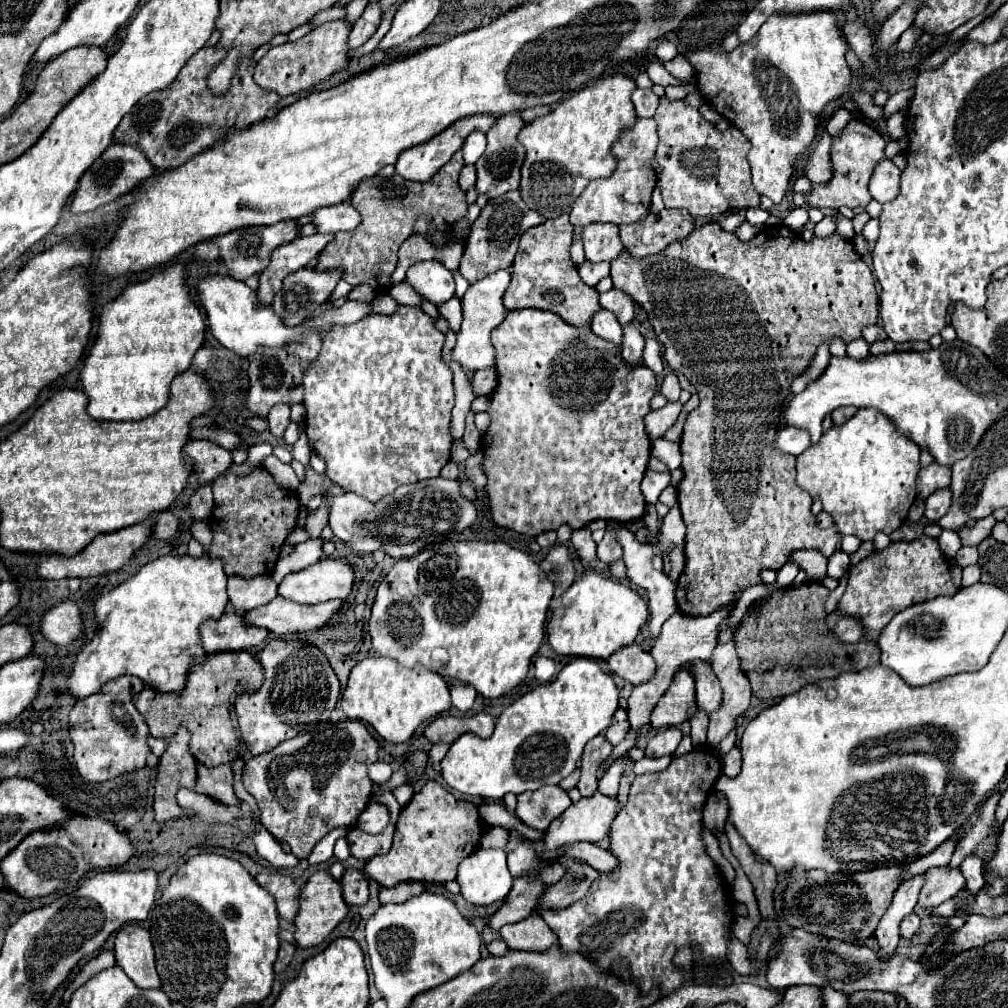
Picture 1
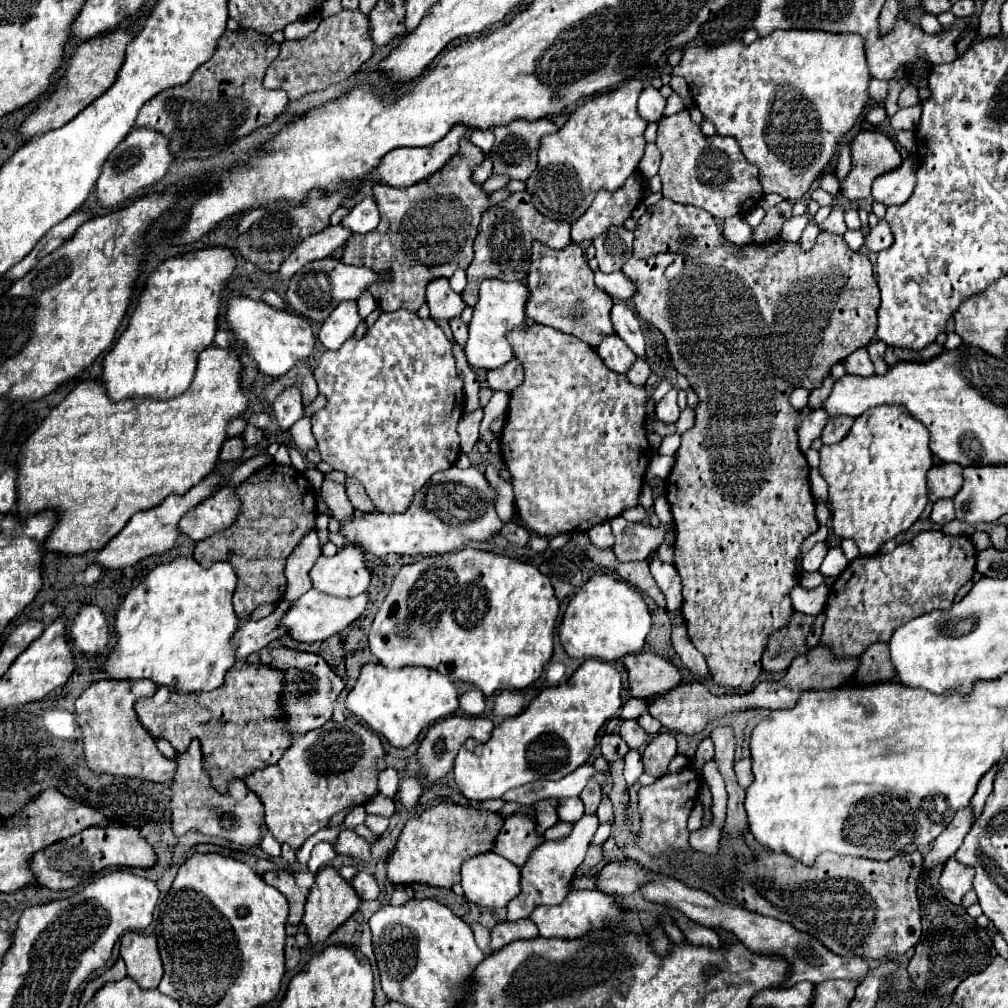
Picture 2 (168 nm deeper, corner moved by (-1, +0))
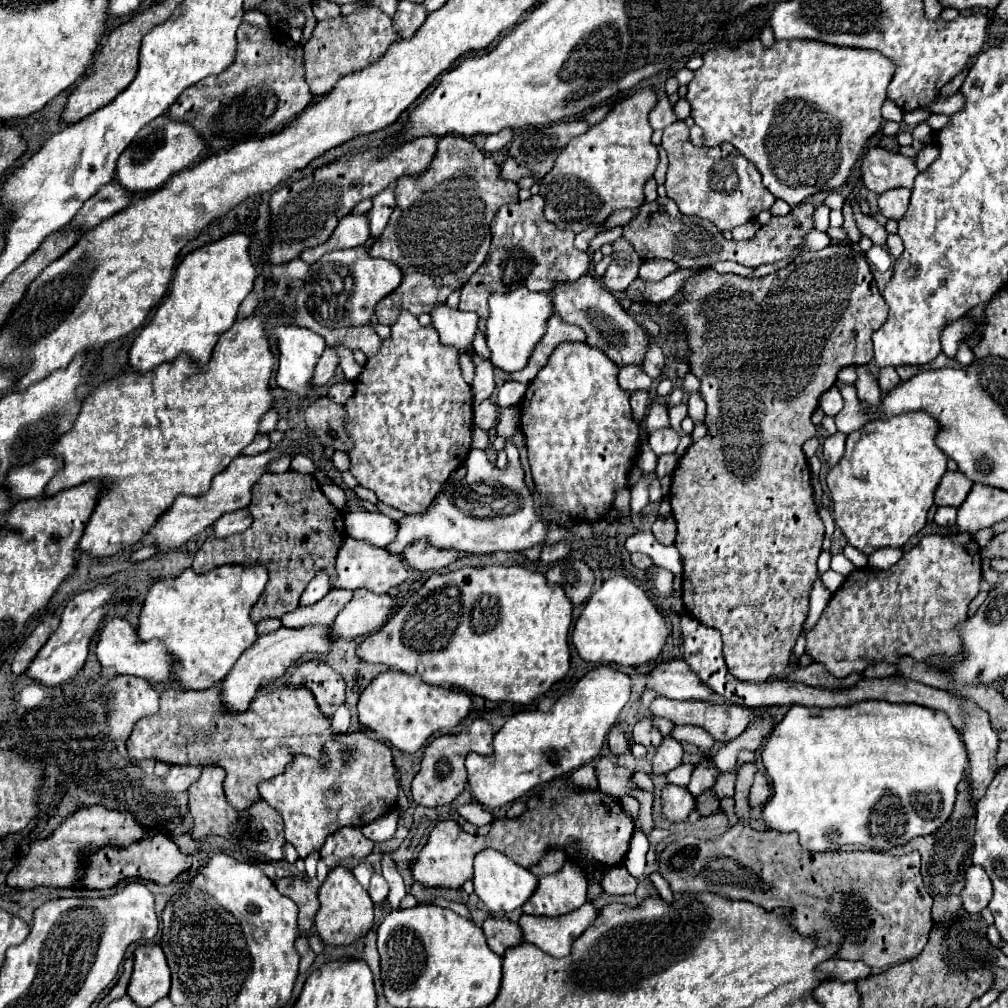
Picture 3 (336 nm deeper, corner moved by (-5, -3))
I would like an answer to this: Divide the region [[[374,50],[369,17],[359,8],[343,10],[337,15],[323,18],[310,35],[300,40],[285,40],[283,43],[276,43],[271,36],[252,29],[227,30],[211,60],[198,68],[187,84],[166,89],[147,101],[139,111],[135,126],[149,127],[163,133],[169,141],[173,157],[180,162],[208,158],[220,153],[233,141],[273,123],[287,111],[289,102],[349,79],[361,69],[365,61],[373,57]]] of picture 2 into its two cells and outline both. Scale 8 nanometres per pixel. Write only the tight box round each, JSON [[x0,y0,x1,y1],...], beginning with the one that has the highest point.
[[263,8,374,102],[135,29,288,162]]

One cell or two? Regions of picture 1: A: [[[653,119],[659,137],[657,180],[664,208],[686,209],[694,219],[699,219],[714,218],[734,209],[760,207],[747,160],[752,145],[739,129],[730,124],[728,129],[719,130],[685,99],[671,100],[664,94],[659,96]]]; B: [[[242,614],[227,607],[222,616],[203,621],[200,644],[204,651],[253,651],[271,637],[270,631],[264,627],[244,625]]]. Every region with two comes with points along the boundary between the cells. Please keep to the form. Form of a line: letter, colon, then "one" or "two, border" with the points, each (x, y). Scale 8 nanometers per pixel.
A: one
B: one

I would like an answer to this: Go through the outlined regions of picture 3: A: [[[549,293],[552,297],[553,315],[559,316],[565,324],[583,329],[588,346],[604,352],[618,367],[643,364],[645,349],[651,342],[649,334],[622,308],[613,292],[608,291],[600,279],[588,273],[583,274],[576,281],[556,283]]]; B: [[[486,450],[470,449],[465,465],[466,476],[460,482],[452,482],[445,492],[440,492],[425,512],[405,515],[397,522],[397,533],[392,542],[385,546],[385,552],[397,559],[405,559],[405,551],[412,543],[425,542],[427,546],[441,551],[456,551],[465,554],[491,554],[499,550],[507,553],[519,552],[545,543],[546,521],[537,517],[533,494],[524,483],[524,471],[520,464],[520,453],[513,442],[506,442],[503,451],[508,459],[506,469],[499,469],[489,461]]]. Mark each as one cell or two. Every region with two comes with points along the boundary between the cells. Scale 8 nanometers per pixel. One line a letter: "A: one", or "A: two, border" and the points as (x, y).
A: one
B: one

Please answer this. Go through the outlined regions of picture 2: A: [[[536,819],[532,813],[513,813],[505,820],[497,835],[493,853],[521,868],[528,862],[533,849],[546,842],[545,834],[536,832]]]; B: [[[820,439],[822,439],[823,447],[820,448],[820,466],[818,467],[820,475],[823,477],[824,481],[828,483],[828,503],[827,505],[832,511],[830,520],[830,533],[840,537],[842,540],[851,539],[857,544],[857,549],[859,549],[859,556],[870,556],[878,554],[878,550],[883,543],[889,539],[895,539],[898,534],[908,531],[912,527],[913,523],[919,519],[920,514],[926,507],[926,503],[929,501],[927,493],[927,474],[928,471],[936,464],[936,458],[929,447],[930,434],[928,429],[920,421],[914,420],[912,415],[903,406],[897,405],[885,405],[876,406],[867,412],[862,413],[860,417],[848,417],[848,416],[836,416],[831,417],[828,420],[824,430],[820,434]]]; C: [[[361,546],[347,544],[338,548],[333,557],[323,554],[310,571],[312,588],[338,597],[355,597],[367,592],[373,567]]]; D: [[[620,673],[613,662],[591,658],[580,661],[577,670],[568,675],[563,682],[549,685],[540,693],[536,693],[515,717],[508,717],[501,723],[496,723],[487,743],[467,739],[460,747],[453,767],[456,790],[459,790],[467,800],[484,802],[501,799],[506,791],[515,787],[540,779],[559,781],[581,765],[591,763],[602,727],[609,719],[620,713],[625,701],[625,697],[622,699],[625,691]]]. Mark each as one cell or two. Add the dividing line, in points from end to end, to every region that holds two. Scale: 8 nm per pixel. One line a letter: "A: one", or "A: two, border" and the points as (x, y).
A: one
B: two, border (855, 418), (849, 431), (838, 442), (823, 445)
C: one
D: one

